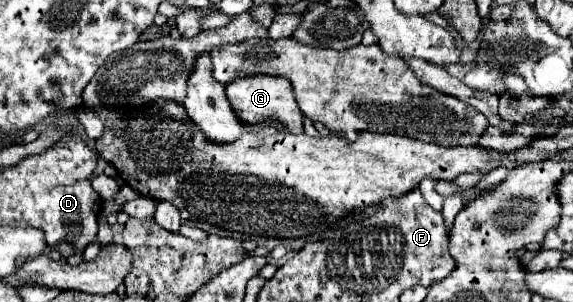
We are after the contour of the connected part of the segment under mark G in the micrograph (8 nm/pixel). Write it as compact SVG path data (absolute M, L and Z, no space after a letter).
M241 76L225 84L225 94L231 106L235 108L235 114L245 120L247 124L261 124L261 122L281 122L289 132L303 132L303 116L295 102L295 96L291 92L291 82L287 78L277 76Z

